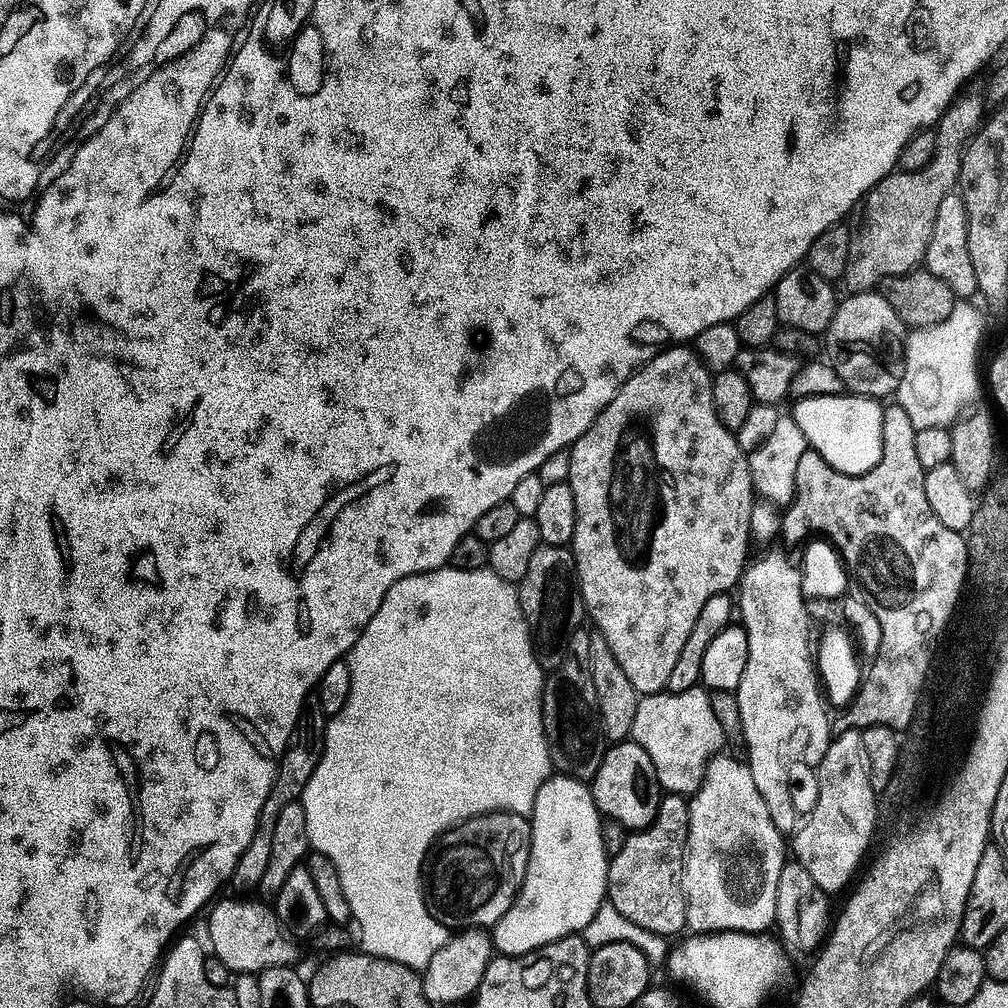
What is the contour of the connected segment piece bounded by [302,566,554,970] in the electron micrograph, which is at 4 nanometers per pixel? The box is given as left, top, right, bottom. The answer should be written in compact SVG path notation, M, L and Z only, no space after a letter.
M451 566L442 567L436 572L423 572L395 584L386 594L378 614L374 614L370 626L366 626L362 638L358 638L352 647L347 657L352 679L350 702L346 702L346 710L342 710L342 714L329 719L324 757L314 778L310 778L304 788L302 803L306 810L306 830L311 851L326 857L342 878L342 890L346 890L346 902L350 902L355 927L360 927L364 935L362 948L367 955L393 960L407 968L426 969L431 959L447 946L450 939L449 929L428 913L428 904L424 901L426 884L420 881L420 871L424 868L428 851L431 848L433 851L444 833L453 831L465 820L486 816L490 812L512 812L516 816L531 817L532 811L536 809L538 790L542 790L542 786L552 779L554 769L548 735L544 732L546 673L540 667L537 649L532 647L534 641L522 614L519 591L495 576L491 570L467 572Z

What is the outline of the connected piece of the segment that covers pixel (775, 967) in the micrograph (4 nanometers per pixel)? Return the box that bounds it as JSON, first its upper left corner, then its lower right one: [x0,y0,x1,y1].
[666,932,787,1004]

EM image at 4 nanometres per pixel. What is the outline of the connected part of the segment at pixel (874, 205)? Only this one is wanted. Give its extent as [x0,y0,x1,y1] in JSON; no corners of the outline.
[843,82,986,292]

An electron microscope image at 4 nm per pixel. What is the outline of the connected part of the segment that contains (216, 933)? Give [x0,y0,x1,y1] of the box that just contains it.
[208,900,297,974]

